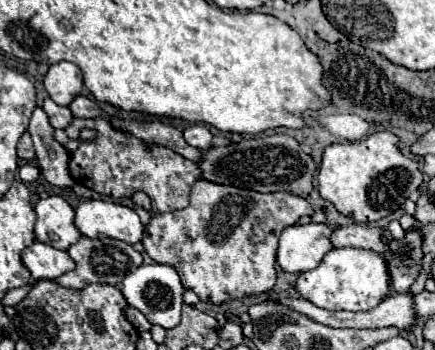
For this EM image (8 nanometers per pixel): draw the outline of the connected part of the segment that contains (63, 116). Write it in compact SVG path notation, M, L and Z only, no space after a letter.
M44 98L42 102L42 110L46 112L46 116L50 118L50 124L54 128L66 128L72 122L72 114L66 106L58 106L54 104L50 98Z

